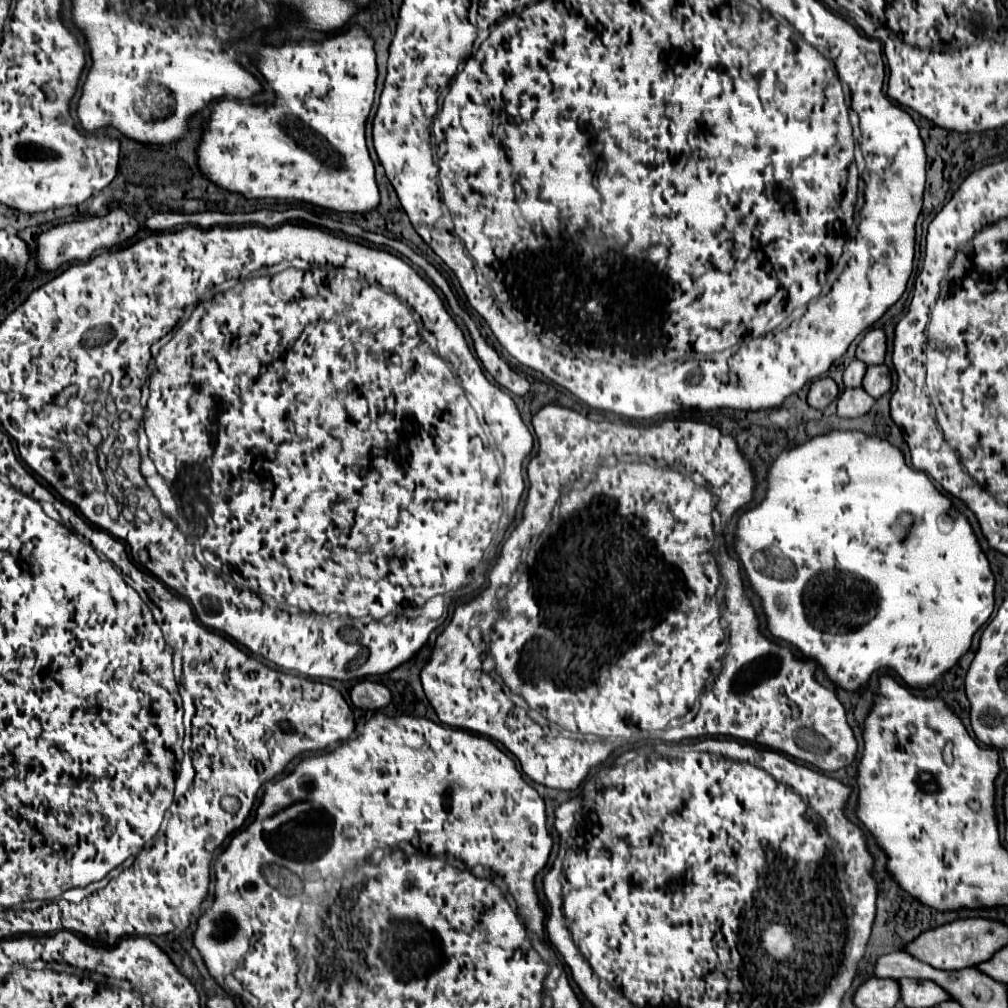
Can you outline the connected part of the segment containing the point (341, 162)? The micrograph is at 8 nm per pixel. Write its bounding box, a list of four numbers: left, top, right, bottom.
[198,27,380,213]

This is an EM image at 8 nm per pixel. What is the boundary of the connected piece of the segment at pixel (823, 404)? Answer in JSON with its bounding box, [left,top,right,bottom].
[808,377,838,409]

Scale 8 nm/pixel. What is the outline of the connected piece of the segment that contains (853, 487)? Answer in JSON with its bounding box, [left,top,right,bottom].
[734,431,996,691]

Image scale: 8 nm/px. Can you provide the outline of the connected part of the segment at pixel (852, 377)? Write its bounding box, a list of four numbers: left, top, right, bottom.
[844,359,866,387]

